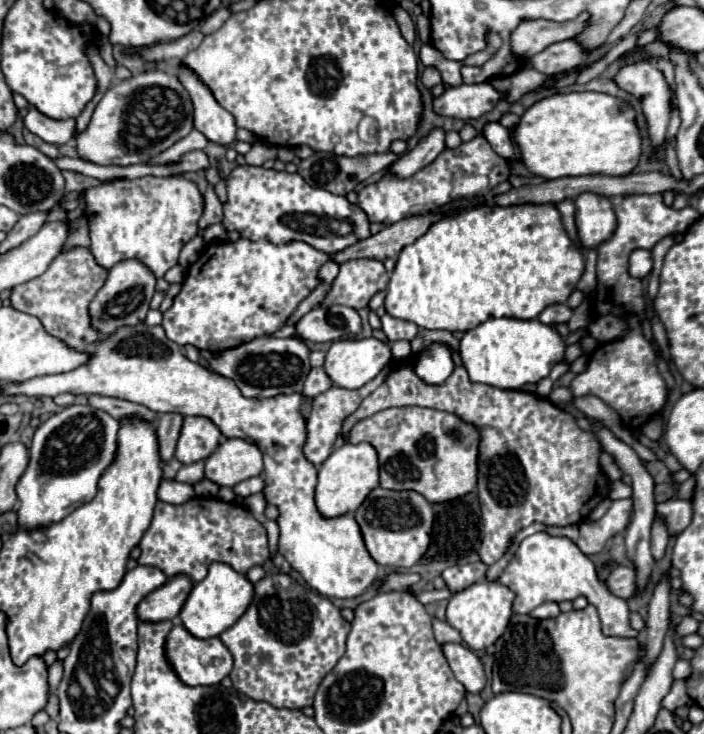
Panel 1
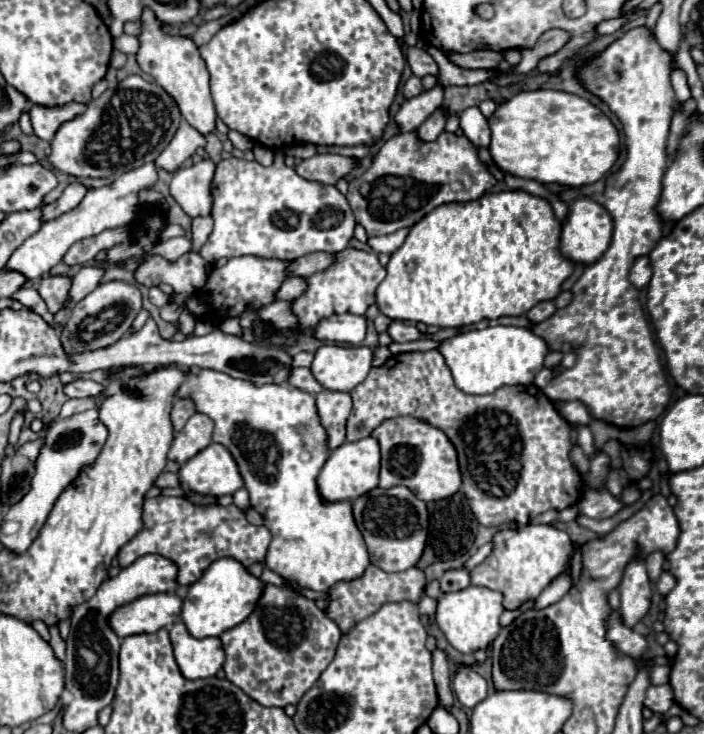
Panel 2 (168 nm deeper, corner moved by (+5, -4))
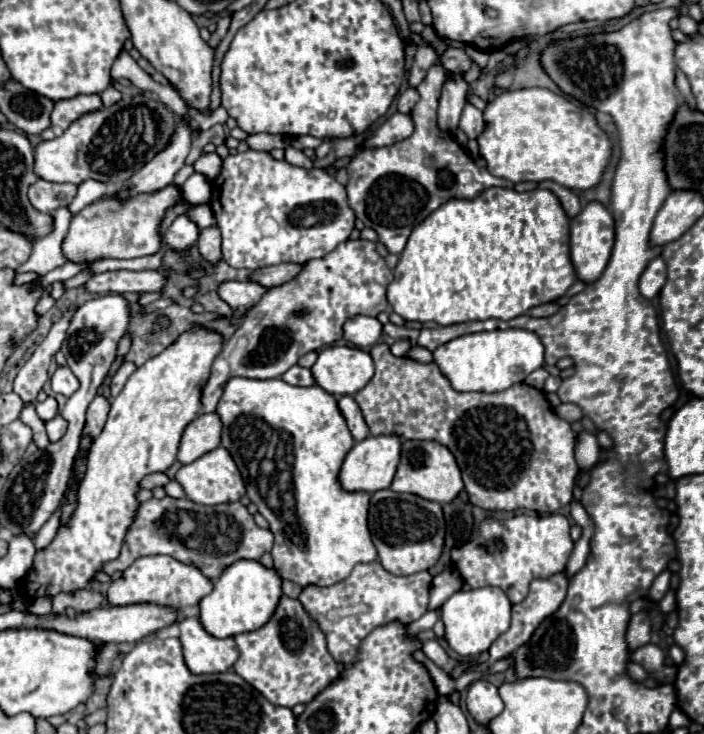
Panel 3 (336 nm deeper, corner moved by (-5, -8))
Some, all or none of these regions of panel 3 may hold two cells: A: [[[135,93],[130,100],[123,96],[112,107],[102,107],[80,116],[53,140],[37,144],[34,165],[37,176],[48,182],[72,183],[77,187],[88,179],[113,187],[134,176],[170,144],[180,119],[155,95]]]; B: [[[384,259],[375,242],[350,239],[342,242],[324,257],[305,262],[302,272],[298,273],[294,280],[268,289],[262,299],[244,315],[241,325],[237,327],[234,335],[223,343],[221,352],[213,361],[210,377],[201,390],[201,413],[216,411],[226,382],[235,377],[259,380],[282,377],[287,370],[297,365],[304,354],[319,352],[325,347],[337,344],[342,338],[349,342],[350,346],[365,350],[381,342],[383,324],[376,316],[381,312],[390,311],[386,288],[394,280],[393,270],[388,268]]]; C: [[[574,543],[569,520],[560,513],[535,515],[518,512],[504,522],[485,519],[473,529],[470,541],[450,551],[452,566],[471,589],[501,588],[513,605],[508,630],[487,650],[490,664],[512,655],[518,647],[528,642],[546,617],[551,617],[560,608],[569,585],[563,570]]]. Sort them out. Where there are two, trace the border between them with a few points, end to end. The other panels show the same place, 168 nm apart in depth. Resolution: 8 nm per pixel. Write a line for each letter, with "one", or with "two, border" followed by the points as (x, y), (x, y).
A: one
B: two, border (375, 317), (363, 314), (356, 314), (350, 317), (342, 325), (343, 337)
C: two, border (562, 572), (543, 579), (534, 579), (523, 599), (513, 605)

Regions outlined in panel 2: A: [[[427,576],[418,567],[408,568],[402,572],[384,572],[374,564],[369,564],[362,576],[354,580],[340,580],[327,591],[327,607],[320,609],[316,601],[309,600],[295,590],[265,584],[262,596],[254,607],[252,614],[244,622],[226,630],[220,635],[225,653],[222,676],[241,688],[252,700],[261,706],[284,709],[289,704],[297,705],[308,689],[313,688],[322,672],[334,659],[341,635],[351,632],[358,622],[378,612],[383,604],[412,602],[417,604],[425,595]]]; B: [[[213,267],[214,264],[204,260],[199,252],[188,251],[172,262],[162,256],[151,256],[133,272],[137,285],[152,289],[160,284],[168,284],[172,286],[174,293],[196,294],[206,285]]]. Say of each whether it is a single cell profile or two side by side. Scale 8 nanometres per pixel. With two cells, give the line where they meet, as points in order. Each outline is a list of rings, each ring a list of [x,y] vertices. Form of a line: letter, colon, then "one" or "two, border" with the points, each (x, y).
A: two, border (323, 609), (337, 625), (341, 634)
B: one

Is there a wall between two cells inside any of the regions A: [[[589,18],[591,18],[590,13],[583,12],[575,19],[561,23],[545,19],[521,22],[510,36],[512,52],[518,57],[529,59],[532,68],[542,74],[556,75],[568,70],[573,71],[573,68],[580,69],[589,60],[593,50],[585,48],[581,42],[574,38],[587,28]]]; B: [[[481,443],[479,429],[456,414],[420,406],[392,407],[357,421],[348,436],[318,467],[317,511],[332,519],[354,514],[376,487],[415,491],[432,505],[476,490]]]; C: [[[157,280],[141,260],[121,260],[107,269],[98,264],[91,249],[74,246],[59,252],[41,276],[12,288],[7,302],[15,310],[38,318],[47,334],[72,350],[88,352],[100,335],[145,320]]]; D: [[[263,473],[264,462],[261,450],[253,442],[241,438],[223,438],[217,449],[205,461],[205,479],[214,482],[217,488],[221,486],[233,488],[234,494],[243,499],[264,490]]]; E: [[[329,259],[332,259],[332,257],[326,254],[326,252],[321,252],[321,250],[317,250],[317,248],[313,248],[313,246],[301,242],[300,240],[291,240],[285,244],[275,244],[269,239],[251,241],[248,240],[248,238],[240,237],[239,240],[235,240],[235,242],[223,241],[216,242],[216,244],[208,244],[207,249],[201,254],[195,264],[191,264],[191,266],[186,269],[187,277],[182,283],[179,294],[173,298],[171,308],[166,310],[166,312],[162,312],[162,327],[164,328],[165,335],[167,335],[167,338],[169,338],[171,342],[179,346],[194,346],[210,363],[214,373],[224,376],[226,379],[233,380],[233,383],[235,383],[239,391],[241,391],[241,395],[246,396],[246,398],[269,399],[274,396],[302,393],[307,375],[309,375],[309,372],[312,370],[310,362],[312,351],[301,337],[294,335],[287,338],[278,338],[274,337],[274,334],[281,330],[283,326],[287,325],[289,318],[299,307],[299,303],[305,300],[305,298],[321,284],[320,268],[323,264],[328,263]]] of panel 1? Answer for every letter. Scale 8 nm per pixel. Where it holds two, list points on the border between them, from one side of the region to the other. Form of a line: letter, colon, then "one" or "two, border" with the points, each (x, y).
A: two, border (573, 39), (560, 39), (550, 43), (541, 51), (534, 53), (529, 59)
B: two, border (343, 441), (350, 443), (365, 441), (375, 450), (379, 470), (379, 486)
C: two, border (109, 269), (103, 285), (88, 305), (88, 314), (92, 325), (99, 335)
D: two, border (262, 475), (243, 479), (231, 487)
E: two, border (273, 335), (251, 339), (225, 350), (217, 357), (207, 350), (200, 351)

